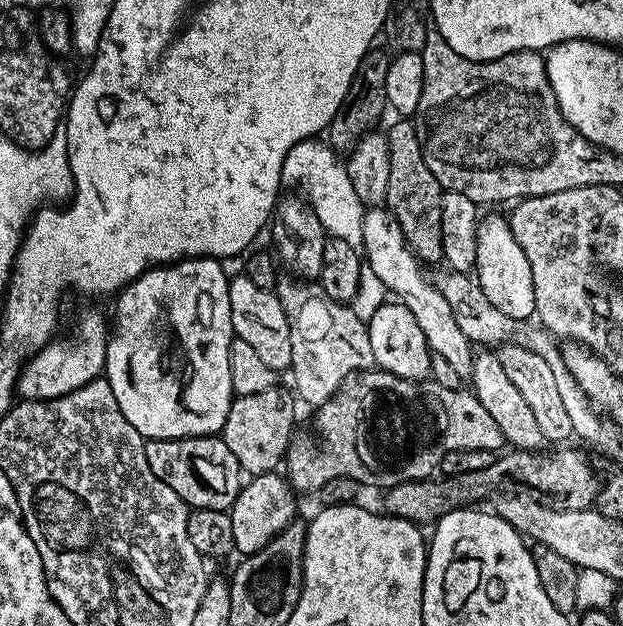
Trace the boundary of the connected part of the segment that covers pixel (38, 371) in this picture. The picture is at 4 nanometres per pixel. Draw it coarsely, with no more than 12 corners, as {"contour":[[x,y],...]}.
{"contour":[[101,312],[77,320],[25,361],[21,400],[54,400],[105,371],[111,328]]}

